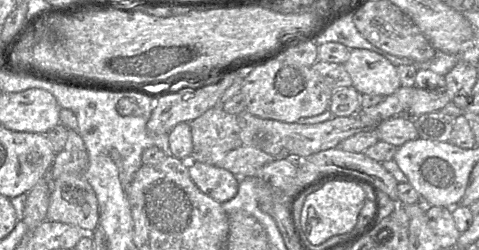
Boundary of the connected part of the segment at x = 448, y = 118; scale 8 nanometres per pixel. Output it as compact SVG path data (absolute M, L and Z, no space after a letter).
M450 102L441 110L410 118L417 129L419 138L450 142L454 119L459 115L462 115L462 109Z

